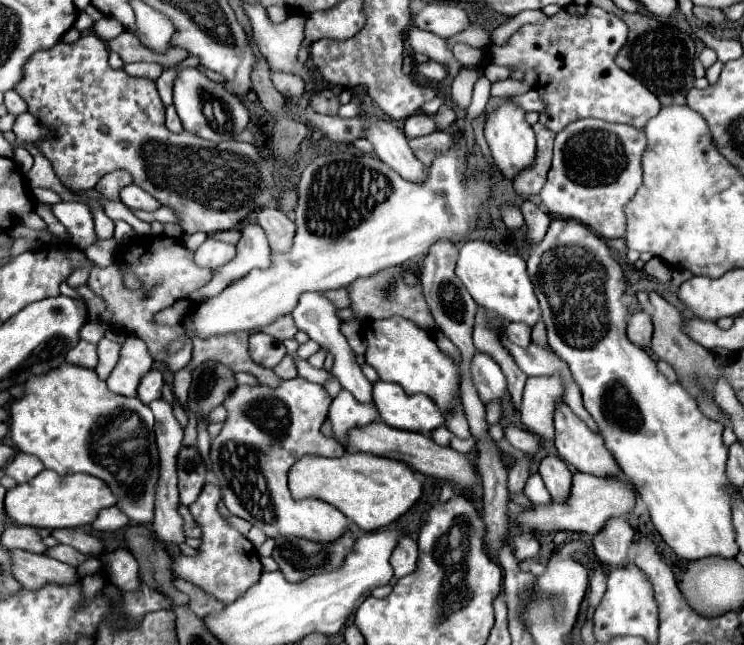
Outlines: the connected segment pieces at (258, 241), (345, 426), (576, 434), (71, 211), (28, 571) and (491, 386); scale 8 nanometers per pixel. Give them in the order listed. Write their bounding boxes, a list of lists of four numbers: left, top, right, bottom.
[[189,224,271,302],[329,390,379,446],[555,402,625,478],[51,202,97,250],[11,550,79,590],[471,352,507,406]]

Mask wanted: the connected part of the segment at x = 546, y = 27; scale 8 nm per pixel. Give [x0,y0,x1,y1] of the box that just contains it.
[491,4,661,132]

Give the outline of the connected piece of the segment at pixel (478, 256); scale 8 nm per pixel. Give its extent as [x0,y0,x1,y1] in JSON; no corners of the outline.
[455,240,541,326]

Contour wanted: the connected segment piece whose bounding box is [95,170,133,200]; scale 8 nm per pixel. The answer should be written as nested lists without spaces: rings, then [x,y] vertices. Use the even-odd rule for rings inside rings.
[[[117,170],[117,172],[111,172],[111,174],[103,176],[103,178],[99,180],[99,184],[97,184],[95,190],[97,190],[101,196],[109,196],[109,200],[119,200],[117,192],[121,192],[121,188],[129,186],[131,182],[133,182],[133,180],[131,180],[129,172]]]

